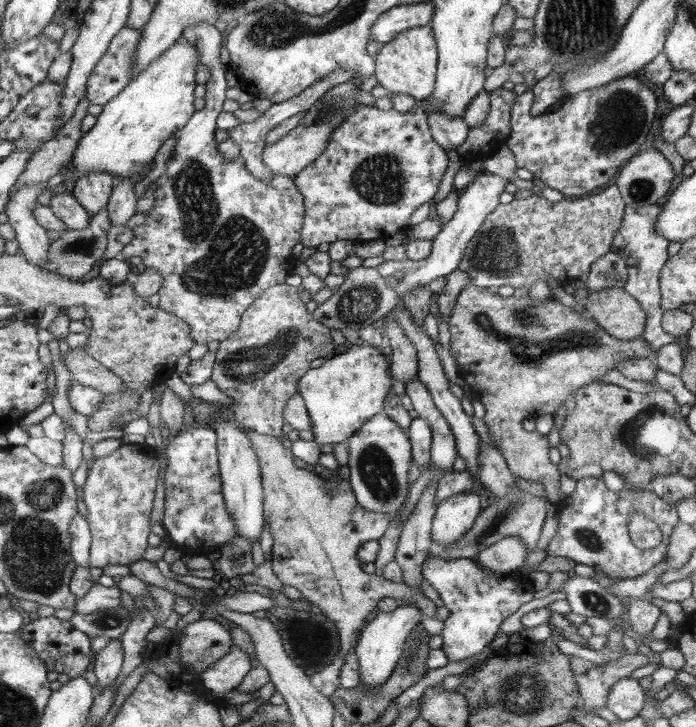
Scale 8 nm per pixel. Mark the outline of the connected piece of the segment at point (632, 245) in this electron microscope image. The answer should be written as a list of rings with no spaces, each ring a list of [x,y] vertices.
[[[660,204],[646,206],[646,208],[632,208],[626,206],[626,214],[623,216],[623,224],[616,231],[614,246],[611,251],[619,254],[626,263],[628,271],[628,280],[623,289],[631,293],[643,308],[648,316],[647,328],[642,336],[644,340],[651,344],[651,348],[660,348],[661,346],[676,343],[677,337],[666,332],[661,325],[663,317],[663,308],[661,307],[661,292],[659,287],[659,278],[662,267],[668,262],[668,239],[661,234],[655,233],[655,224],[661,211]]]

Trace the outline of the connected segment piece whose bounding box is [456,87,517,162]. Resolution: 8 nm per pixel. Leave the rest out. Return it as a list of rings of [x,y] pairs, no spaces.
[[[502,87],[490,92],[491,109],[487,119],[480,126],[470,128],[465,143],[456,150],[460,158],[466,160],[466,162],[478,160],[484,162],[492,152],[506,144],[511,134],[511,111],[516,97],[517,94],[515,92],[506,91]]]

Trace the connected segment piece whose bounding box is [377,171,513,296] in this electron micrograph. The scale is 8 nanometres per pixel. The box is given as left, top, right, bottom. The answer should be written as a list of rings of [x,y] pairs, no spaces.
[[[483,171],[480,172],[466,188],[459,191],[457,210],[452,219],[433,238],[430,255],[421,261],[411,261],[410,259],[402,261],[385,260],[384,263],[378,265],[379,273],[388,281],[390,288],[402,296],[407,294],[407,292],[415,290],[415,288],[430,286],[433,280],[445,278],[459,270],[461,260],[463,260],[463,255],[471,239],[475,238],[475,234],[483,226],[487,216],[500,204],[500,194],[504,192],[506,184],[512,181],[510,178],[503,178],[502,176],[496,176]]]

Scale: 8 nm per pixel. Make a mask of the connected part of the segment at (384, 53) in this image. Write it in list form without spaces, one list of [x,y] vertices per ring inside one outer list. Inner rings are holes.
[[[430,26],[415,27],[400,33],[396,39],[384,43],[380,53],[375,56],[375,76],[378,84],[393,94],[407,94],[417,101],[424,101],[435,91],[436,72],[436,43],[434,30]]]

